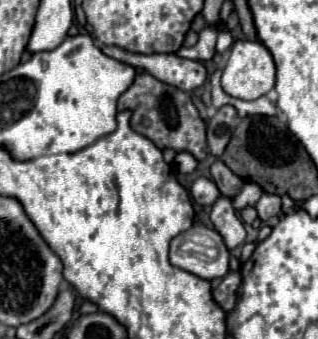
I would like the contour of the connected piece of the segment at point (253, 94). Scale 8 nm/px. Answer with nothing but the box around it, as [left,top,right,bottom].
[221,39,275,99]

